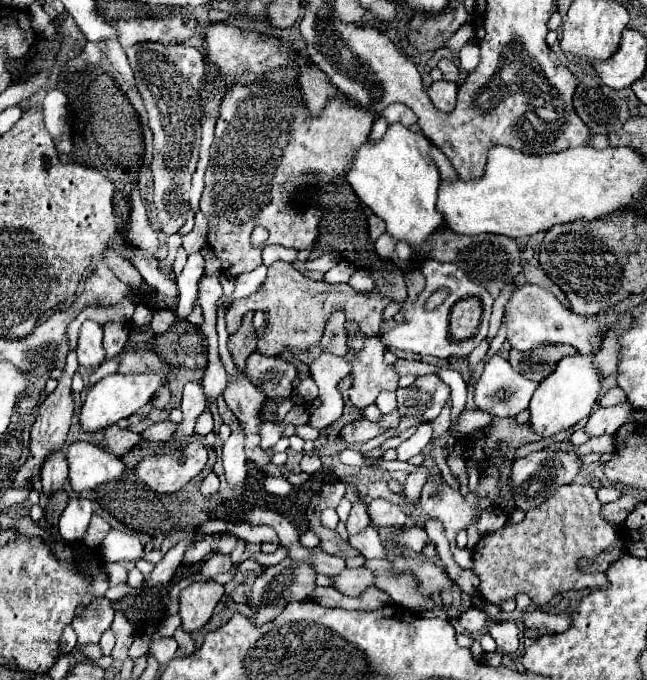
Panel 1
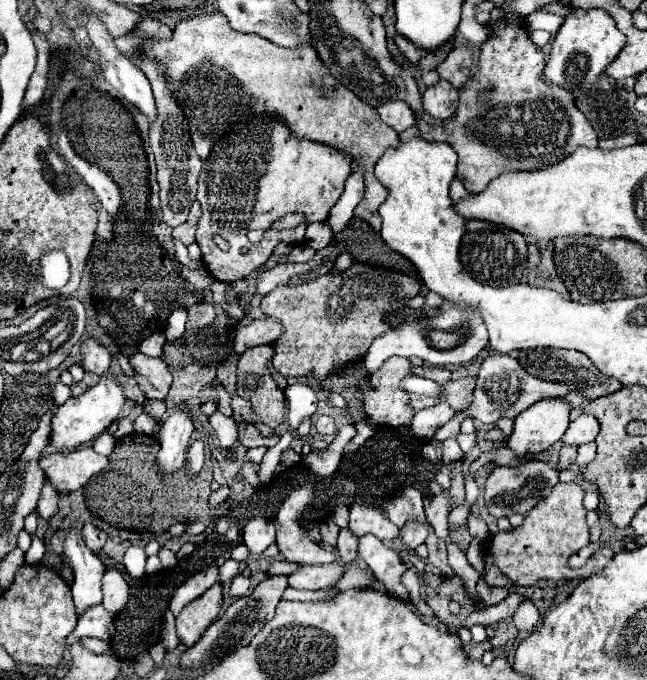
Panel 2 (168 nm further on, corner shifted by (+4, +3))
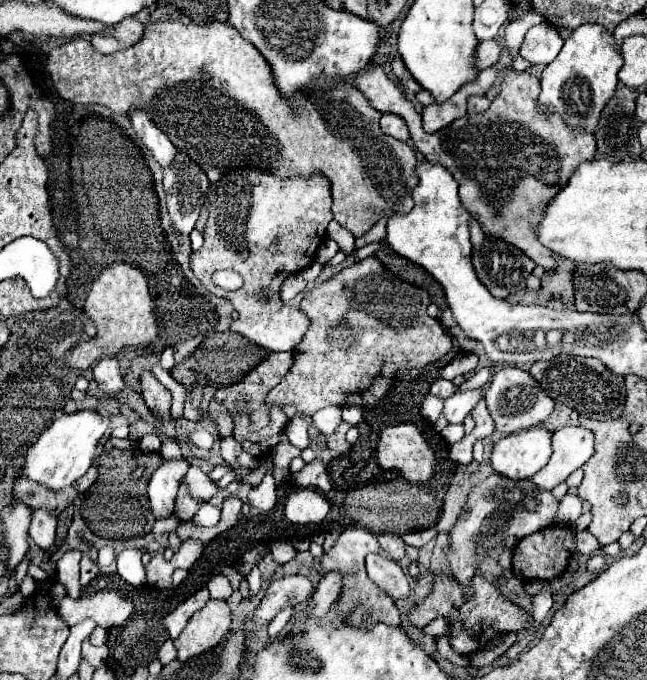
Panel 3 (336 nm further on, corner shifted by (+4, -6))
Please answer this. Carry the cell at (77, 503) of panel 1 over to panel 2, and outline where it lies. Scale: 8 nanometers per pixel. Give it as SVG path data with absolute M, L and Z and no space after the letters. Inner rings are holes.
M74 524L64 542L64 554L70 558L72 570L74 570L72 596L74 596L74 606L76 606L78 618L88 608L98 606L102 602L100 580L102 580L102 574L106 572L100 558L94 556L82 542L80 530L82 530L82 524Z

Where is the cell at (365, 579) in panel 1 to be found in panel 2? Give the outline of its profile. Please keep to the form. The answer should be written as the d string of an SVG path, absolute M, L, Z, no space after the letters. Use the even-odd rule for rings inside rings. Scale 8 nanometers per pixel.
M342 562L320 566L298 566L298 570L288 576L288 584L300 590L326 590L334 588L336 582L342 578L342 574L344 574Z

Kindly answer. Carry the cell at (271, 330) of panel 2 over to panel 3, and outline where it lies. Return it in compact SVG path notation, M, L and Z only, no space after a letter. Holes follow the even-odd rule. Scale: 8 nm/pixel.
M238 167L226 171L220 181L212 183L208 189L208 223L204 231L204 247L190 255L190 267L202 285L216 297L230 299L234 309L240 313L236 321L230 323L230 331L244 335L248 341L268 349L268 351L292 351L302 335L306 333L308 319L300 315L298 309L284 307L280 301L280 285L290 273L302 271L312 265L316 249L326 239L326 227L332 221L332 195L330 181L322 173L310 177L278 177L262 169ZM222 269L234 269L242 275L244 285L236 291L226 291L212 281L212 275Z

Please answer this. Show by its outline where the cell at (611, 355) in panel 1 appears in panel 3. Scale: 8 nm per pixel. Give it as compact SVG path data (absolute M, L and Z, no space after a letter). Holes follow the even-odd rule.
M518 367L496 369L488 383L484 399L486 399L488 411L494 419L496 431L506 433L506 435L540 425L554 411L554 401L542 391L542 387L538 387L538 383L530 377L530 373L526 373Z

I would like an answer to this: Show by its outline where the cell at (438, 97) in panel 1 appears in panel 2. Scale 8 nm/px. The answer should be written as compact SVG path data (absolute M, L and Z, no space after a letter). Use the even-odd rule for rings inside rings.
M440 80L438 84L430 86L424 92L422 106L430 116L434 116L438 120L446 120L458 108L458 90L454 86L450 86L450 82Z

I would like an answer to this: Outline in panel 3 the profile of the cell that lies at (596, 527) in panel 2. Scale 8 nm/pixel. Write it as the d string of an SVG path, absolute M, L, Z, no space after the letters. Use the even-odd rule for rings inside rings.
M580 531L580 533L576 533L576 549L580 551L580 553L584 553L584 555L592 555L600 545L598 545L598 541L588 533L588 531Z

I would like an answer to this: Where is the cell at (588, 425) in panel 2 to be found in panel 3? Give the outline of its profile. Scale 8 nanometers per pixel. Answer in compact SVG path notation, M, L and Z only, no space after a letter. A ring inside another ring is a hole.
M566 425L552 435L552 457L542 471L538 471L532 481L542 489L552 489L566 477L580 469L594 453L594 435L592 431L576 425Z

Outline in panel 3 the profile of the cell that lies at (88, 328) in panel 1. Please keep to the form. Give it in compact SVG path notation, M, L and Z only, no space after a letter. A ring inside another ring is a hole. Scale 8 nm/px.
M104 357L100 359L94 369L92 369L92 375L98 383L98 387L108 393L108 395L118 395L122 389L124 389L124 379L122 379L122 373L120 373L120 365L116 359L110 359L110 357Z

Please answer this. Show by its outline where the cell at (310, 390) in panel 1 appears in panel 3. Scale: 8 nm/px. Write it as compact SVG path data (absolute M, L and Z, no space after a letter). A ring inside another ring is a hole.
M292 417L284 429L288 441L296 445L298 449L306 449L310 439L308 439L308 421L304 417Z

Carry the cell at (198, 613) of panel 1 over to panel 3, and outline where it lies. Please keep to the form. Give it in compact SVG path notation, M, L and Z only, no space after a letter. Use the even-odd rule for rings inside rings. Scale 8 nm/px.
M210 599L202 611L194 613L184 631L174 639L178 661L196 657L216 647L230 629L230 609L222 599Z

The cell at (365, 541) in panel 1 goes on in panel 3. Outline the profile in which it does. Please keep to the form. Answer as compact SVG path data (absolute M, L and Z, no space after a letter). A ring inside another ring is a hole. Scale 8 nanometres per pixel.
M372 553L366 557L366 571L370 581L378 589L388 593L394 601L406 599L410 595L408 575L402 571L402 567L394 559L384 557L380 553Z

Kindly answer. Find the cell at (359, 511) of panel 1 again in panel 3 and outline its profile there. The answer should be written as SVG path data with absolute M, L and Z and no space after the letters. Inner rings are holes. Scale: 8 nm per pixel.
M340 571L326 573L320 579L314 595L310 597L310 605L308 605L306 613L310 617L324 617L328 607L338 599L340 591L342 591L342 573Z

